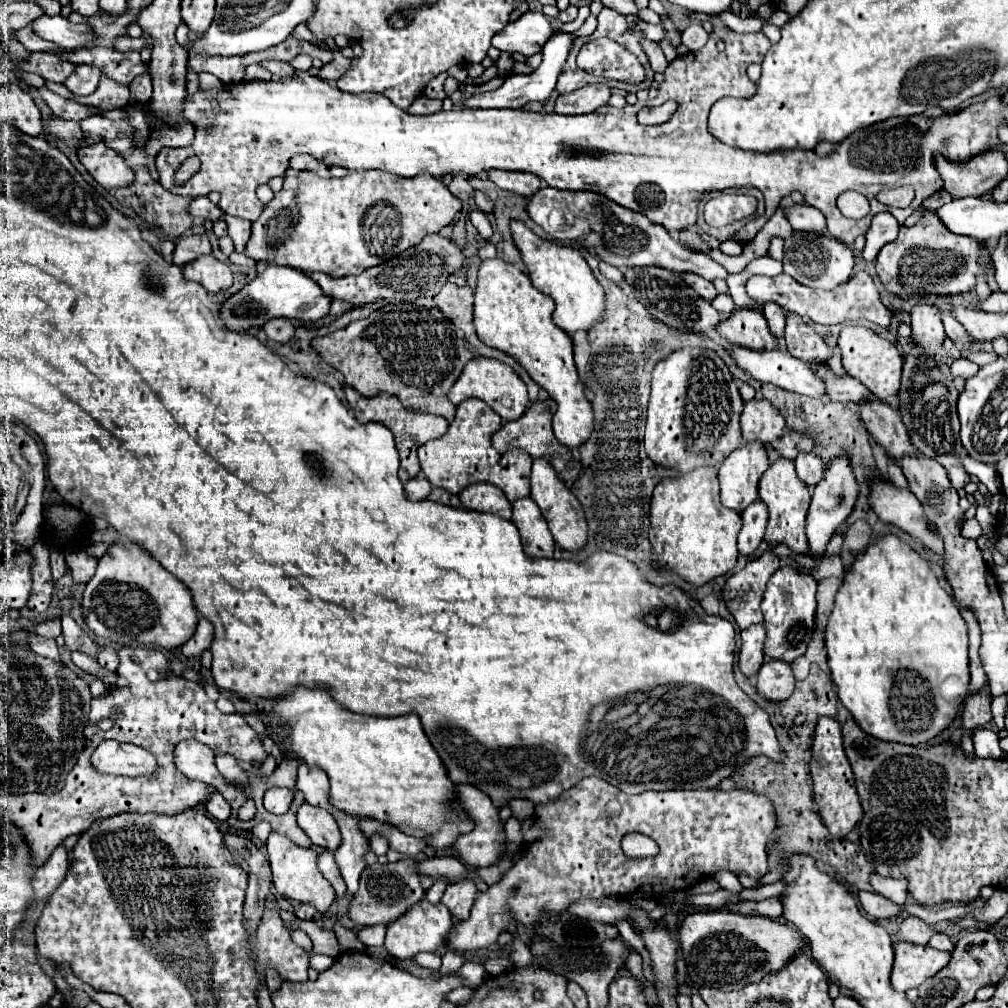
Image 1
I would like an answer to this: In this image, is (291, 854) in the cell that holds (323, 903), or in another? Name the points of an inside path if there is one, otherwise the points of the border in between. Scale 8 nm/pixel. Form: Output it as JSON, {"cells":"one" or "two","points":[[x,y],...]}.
{"cells":"one","points":[[304,879]]}

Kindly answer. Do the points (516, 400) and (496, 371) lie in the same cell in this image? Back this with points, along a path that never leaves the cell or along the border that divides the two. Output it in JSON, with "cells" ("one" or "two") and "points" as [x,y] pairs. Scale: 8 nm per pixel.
{"cells":"one","points":[[517,399],[504,380]]}

